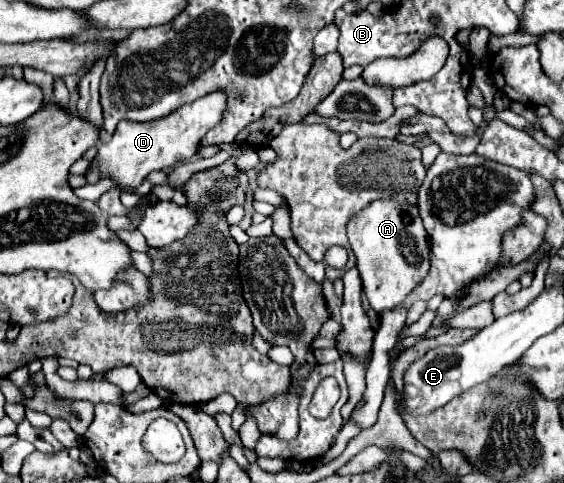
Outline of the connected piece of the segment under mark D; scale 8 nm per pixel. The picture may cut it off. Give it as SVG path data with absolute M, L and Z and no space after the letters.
M212 92L192 104L184 104L174 110L170 116L152 120L152 122L120 122L116 126L112 138L104 144L98 144L98 154L92 160L92 166L98 170L102 178L110 178L118 184L118 188L136 188L146 176L154 170L168 170L178 162L186 162L196 154L198 140L214 128L222 112L226 110L226 94Z

